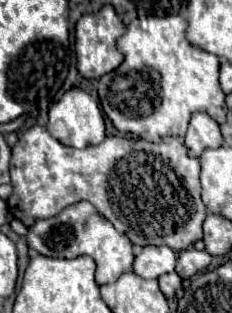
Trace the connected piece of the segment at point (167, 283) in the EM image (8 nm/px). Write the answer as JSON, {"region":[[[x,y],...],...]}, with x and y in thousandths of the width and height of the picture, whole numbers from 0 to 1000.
{"region":[[[711,872],[685,885],[685,917],[711,949],[746,949],[754,930],[780,917],[780,885],[763,872]]]}

